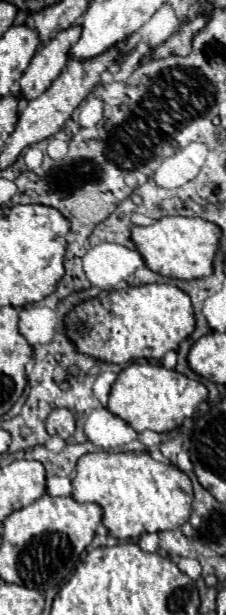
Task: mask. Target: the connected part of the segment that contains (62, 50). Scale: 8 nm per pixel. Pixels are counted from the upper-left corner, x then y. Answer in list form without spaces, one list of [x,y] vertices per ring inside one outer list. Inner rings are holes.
[[[74,26],[70,30],[60,32],[56,36],[56,40],[50,40],[34,54],[28,70],[18,80],[20,82],[20,98],[34,100],[52,84],[52,80],[60,74],[60,70],[64,68],[64,64],[68,60],[70,46],[78,38],[80,38],[80,26]]]

